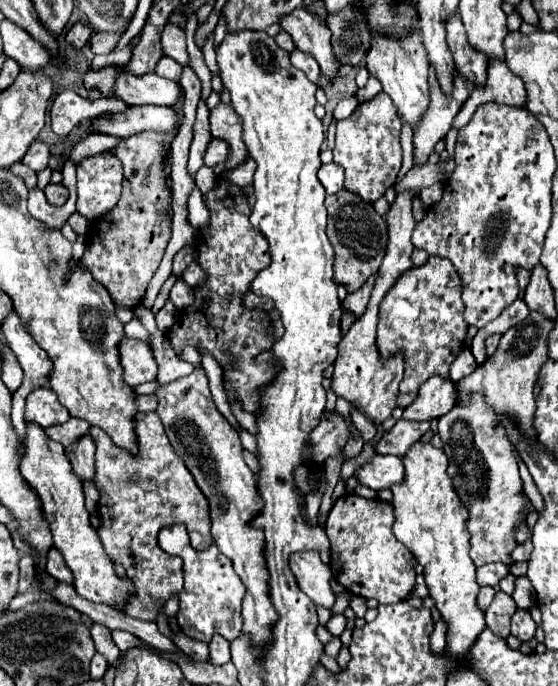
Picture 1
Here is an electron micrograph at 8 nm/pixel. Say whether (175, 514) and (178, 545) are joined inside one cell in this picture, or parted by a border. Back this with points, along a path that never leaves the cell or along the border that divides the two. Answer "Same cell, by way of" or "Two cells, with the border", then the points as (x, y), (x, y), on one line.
Two cells, with the border (158, 541), (158, 534), (162, 528), (173, 526), (174, 524), (184, 524), (187, 528), (191, 545), (197, 550)

